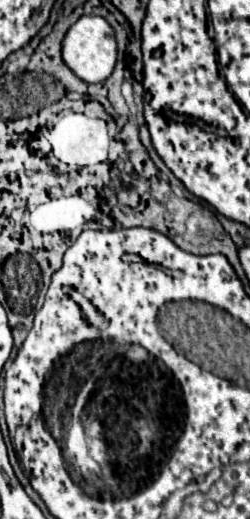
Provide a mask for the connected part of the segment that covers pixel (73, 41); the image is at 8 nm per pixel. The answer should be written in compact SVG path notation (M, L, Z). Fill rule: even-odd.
M82 16L66 34L64 44L62 44L62 58L68 64L68 68L82 78L88 84L96 84L106 80L116 64L118 56L118 44L114 38L112 26L102 18L102 16Z

